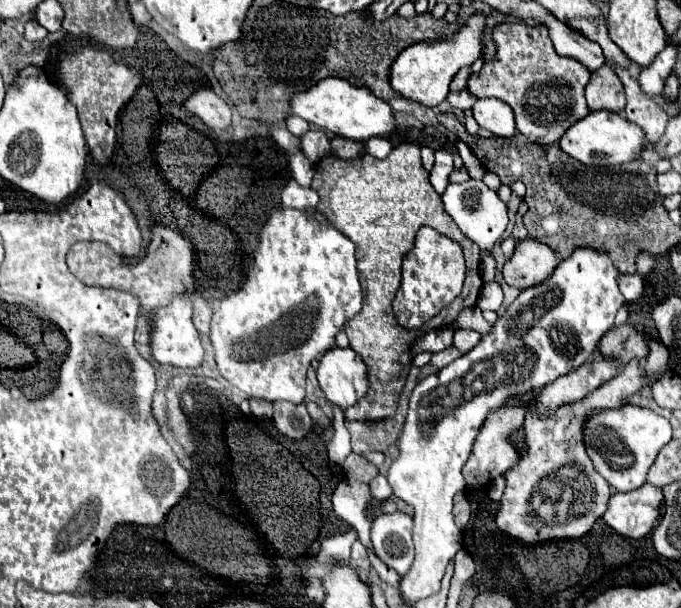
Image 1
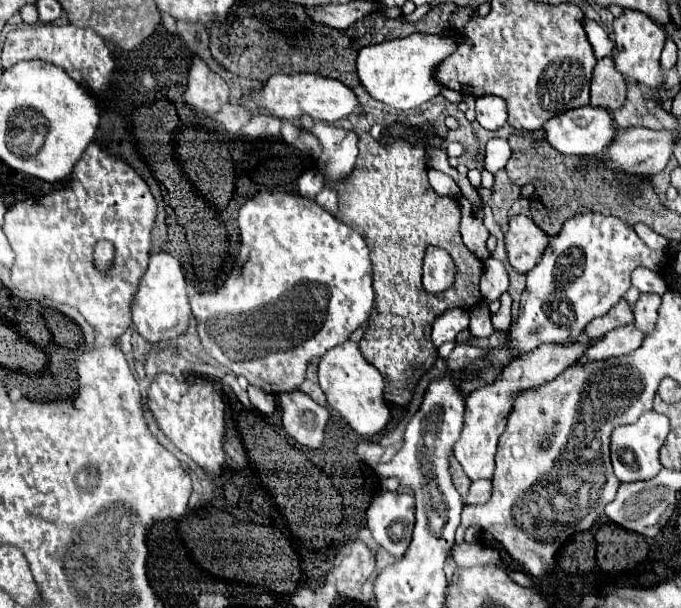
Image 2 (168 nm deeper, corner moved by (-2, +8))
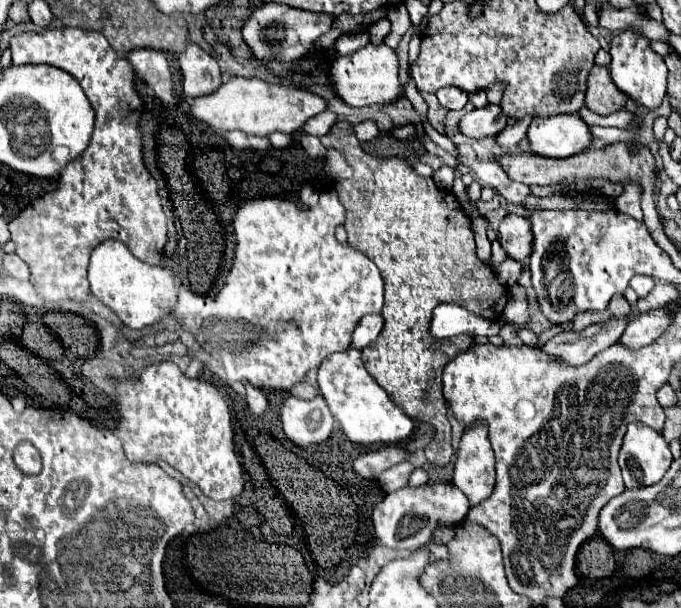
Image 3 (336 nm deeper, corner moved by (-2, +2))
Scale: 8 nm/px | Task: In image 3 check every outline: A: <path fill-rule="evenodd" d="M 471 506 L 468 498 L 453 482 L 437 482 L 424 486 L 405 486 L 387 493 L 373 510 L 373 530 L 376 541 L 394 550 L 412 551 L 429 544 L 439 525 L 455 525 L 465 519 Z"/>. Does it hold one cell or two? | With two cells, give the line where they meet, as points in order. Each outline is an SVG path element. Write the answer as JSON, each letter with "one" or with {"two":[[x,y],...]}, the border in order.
{"A":"one"}

